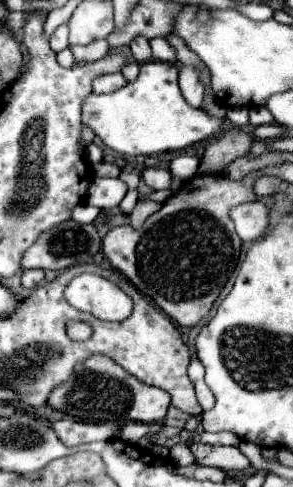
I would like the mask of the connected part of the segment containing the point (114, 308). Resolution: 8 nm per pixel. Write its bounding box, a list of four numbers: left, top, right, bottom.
[65,272,133,322]

